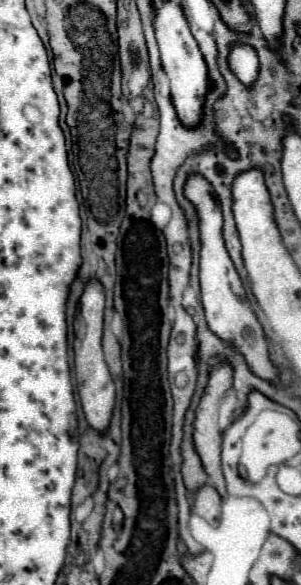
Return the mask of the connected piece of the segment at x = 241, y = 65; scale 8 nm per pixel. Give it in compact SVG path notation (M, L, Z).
M235 45L229 53L229 67L243 85L251 85L259 73L259 59L251 47Z

